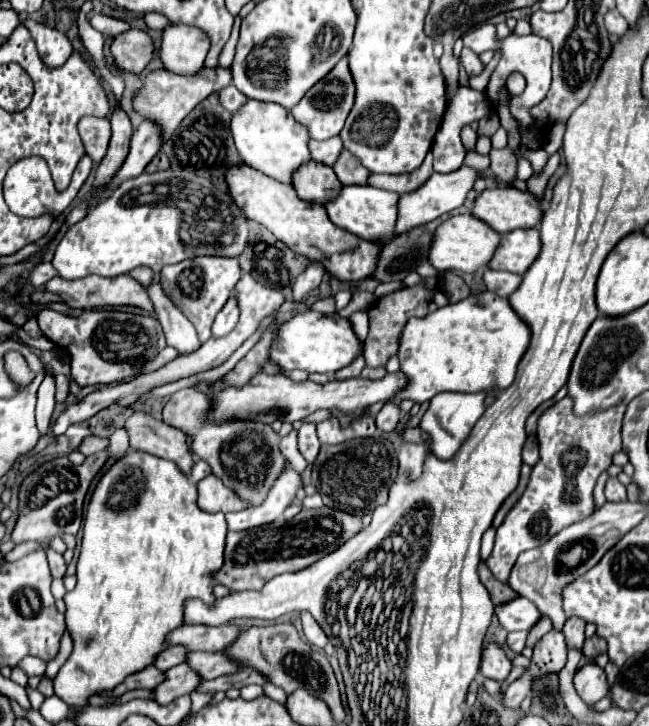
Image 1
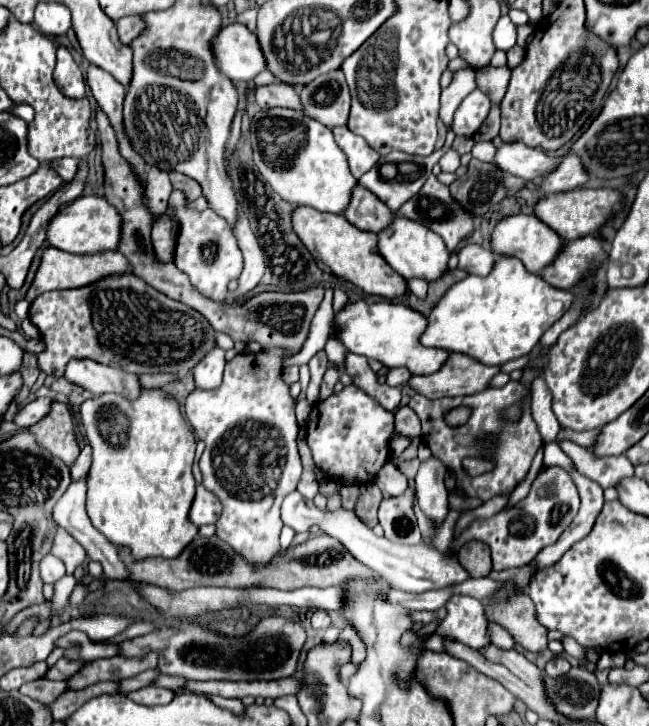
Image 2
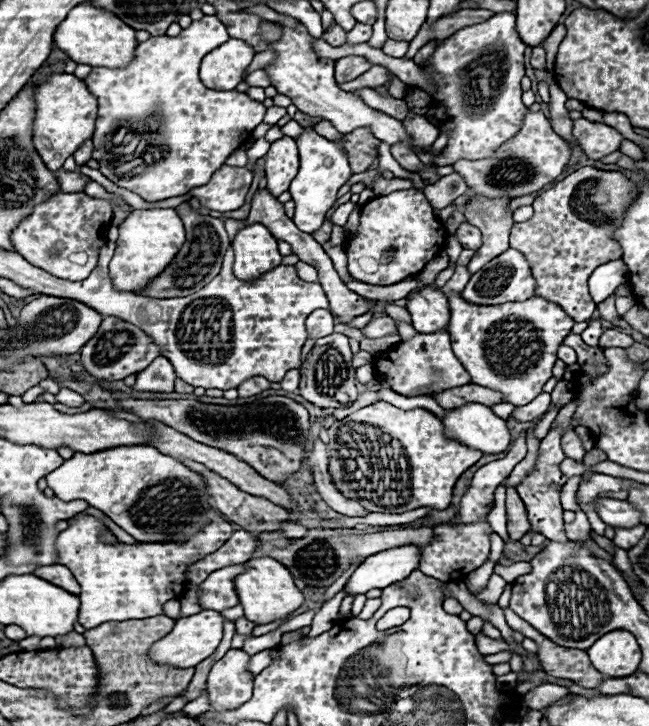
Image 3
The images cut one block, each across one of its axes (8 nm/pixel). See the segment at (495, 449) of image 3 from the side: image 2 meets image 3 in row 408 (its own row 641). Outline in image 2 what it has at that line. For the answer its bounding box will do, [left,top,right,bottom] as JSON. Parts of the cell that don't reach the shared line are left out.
[438,596,490,650]

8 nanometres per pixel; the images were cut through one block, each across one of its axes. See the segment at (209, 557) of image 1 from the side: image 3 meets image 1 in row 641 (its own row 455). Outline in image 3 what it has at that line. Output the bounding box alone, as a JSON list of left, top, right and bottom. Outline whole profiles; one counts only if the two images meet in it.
[48,446,220,544]

